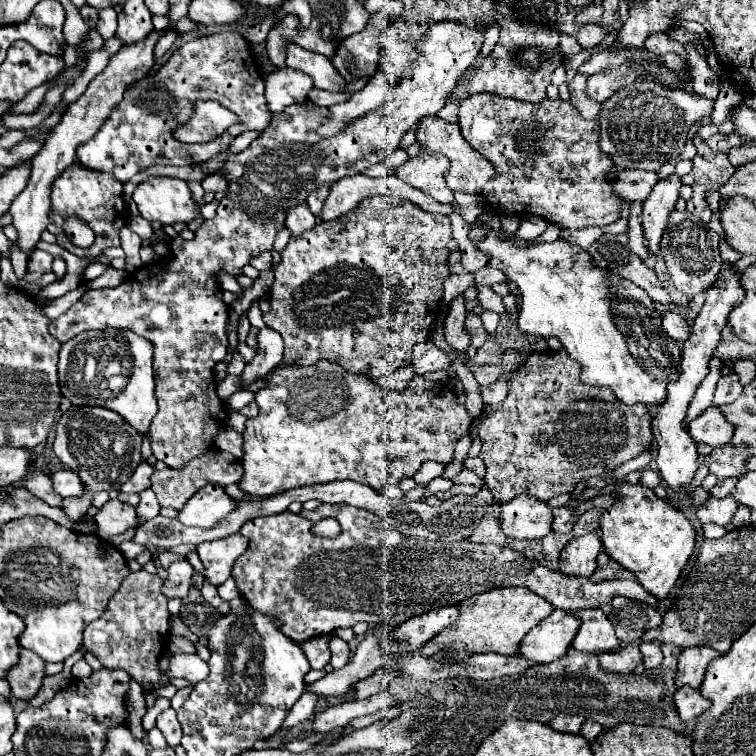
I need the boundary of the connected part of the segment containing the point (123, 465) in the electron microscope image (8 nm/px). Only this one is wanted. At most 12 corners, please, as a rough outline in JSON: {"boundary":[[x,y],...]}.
{"boundary":[[70,406],[54,452],[84,494],[62,510],[80,520],[96,492],[120,490],[143,438],[120,414]]}

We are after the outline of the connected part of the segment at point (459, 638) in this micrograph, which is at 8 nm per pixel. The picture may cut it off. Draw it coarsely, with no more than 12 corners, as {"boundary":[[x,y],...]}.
{"boundary":[[524,586],[464,600],[438,648],[512,656],[552,610]]}

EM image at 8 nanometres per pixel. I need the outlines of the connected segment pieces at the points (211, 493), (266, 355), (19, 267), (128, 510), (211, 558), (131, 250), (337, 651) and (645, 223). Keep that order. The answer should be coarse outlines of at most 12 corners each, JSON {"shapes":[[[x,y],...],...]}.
{"shapes":[[[218,484],[186,502],[178,520],[214,528],[240,506]],[[268,326],[258,332],[258,354],[242,384],[266,378],[282,362],[284,342]],[[10,248],[10,260],[16,276],[26,272],[26,256],[16,248]],[[108,500],[94,516],[100,538],[140,526],[136,508]],[[240,532],[200,544],[196,552],[214,586],[230,578],[246,552]],[[128,226],[120,230],[120,240],[133,274],[143,266],[139,255],[142,240]],[[332,636],[328,648],[334,668],[346,666],[348,642]],[[680,178],[660,180],[644,202],[642,228],[648,252],[658,254]]]}

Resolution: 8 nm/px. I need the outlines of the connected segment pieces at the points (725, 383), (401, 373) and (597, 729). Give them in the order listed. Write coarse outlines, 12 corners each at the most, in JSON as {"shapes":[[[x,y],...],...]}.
{"shapes":[[[734,372],[722,376],[714,390],[714,404],[730,404],[742,394]],[[404,366],[378,380],[382,388],[406,388],[412,366]],[[586,720],[580,736],[594,740],[604,728],[594,720]]]}

